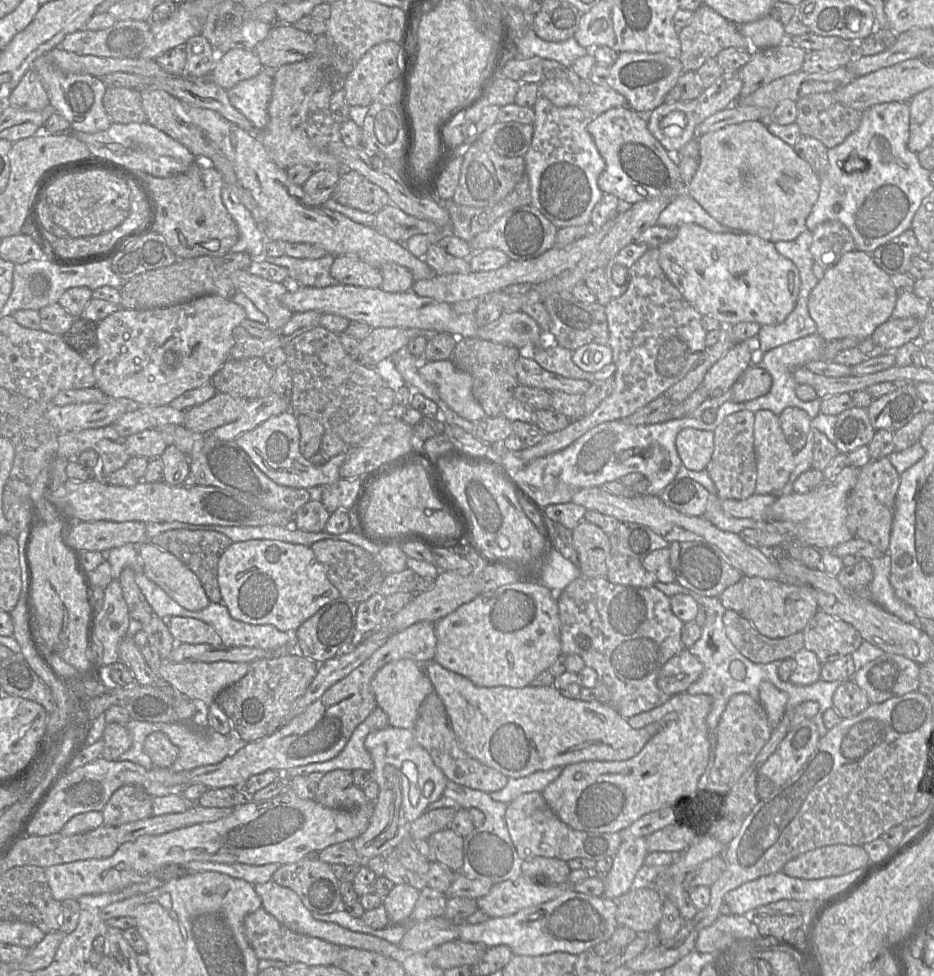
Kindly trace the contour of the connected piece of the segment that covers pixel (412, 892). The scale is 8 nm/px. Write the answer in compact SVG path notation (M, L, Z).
M407 884L393 886L383 902L390 925L410 924L408 921L411 919L419 895L419 890Z

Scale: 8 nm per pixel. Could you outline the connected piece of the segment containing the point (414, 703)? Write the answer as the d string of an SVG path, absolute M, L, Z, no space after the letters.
M399 659L385 664L373 677L371 689L377 707L386 713L389 725L405 729L414 728L420 705L431 692L434 692L422 664L411 659Z

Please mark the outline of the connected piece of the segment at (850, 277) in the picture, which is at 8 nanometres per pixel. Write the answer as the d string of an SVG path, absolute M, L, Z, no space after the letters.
M855 250L845 253L836 265L825 270L823 278L818 280L809 294L808 310L816 324L817 334L825 341L847 337L854 337L862 341L869 338L879 325L891 318L897 295L890 276L877 266L872 255Z

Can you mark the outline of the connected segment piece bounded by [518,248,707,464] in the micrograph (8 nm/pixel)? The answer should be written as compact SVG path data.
M649 248L632 265L626 292L612 298L604 309L609 329L608 346L616 365L611 394L590 414L570 421L563 430L546 434L535 446L524 447L518 452L524 464L565 449L601 423L632 415L683 379L706 348L707 332L700 322L702 316L666 277L659 264L658 248Z

